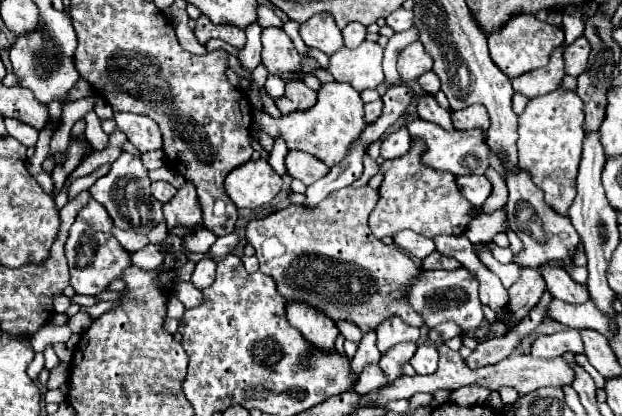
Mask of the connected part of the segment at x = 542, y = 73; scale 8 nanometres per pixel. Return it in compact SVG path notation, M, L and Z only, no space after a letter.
M557 48L551 54L551 60L549 60L547 66L525 72L525 74L513 78L511 84L513 84L515 92L519 92L519 94L523 94L527 98L535 98L535 96L543 96L543 94L549 94L549 92L557 90L563 76L565 76L563 48Z

